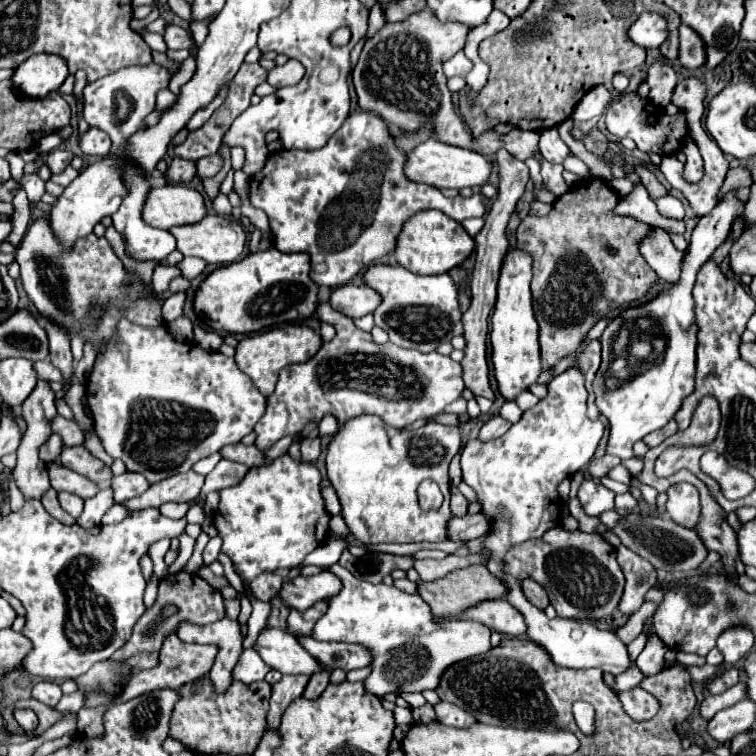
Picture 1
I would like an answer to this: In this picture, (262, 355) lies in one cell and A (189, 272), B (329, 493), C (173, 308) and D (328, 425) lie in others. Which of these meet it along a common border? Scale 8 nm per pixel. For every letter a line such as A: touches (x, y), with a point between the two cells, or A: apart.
A: apart
B: apart
C: apart
D: apart

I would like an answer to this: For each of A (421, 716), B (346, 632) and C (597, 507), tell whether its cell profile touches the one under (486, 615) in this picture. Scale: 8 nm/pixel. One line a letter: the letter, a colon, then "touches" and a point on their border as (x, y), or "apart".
A: apart
B: touches (479, 622)
C: apart

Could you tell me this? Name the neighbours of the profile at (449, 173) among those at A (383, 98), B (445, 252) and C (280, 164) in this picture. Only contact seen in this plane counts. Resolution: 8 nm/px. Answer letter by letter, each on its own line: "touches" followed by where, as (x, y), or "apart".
A: touches (452, 144)
B: apart
C: touches (415, 181)

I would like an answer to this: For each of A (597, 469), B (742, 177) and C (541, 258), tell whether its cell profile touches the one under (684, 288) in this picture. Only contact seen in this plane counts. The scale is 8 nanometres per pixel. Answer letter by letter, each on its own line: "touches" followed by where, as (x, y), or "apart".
A: touches (614, 455)
B: touches (725, 195)
C: touches (636, 304)

